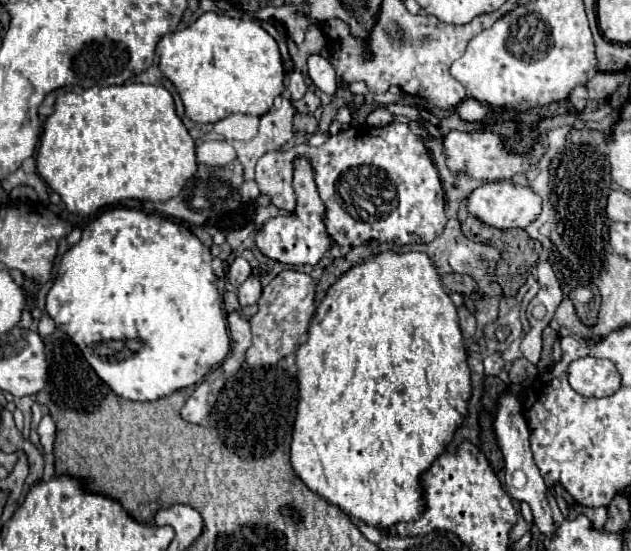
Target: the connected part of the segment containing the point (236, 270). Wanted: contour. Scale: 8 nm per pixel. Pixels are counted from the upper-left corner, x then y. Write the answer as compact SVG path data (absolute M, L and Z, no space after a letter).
M235 257L235 261L229 265L227 279L233 287L239 287L247 277L251 275L251 265L243 257Z

